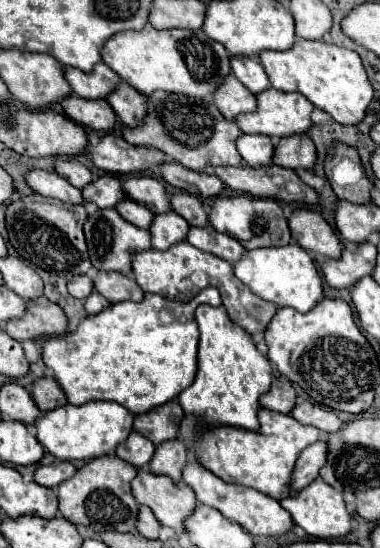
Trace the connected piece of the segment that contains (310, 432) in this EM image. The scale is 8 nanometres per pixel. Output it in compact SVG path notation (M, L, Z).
M267 409L259 411L259 423L259 431L247 431L239 427L217 427L199 431L197 421L185 417L181 423L181 435L189 451L201 461L201 465L217 477L221 477L225 483L237 483L243 487L257 489L277 501L291 497L295 495L295 491L291 491L289 485L295 463L301 451L321 437L321 431L315 427L301 425L291 415L273 413Z

